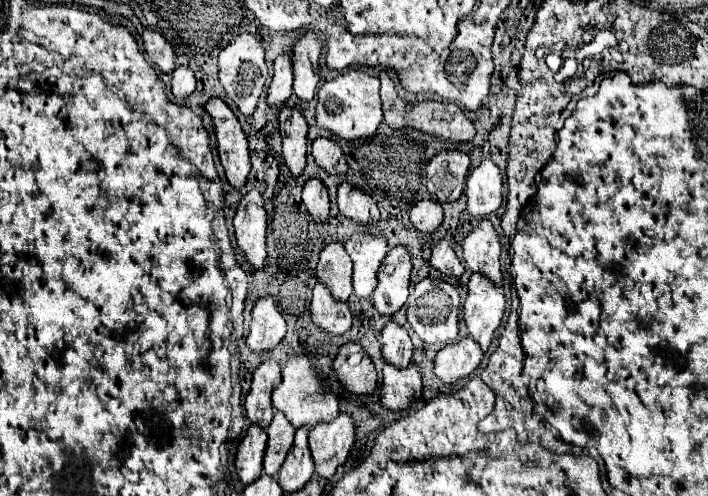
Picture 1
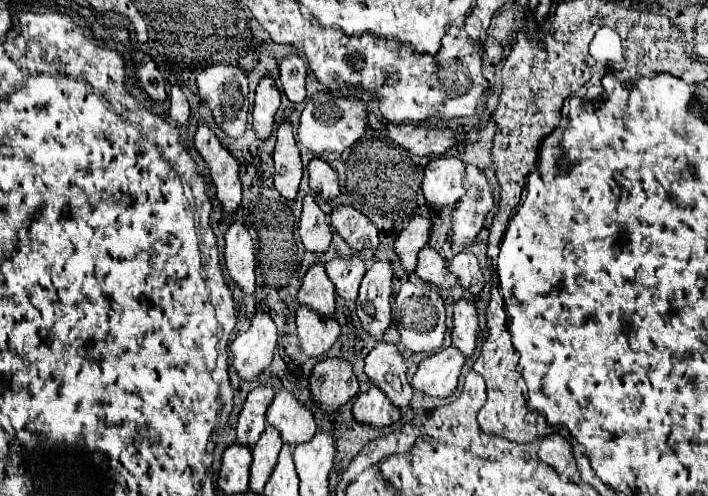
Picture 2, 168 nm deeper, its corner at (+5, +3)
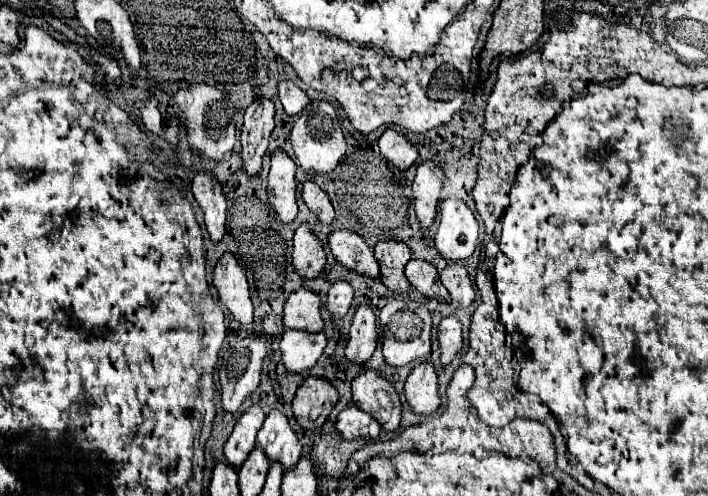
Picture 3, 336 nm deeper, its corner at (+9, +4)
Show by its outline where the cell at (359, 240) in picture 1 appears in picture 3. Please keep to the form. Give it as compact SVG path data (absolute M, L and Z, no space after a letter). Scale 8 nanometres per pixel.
M334 280L326 296L326 304L332 316L344 316L352 304L352 298L354 298L354 288L350 286L350 282Z

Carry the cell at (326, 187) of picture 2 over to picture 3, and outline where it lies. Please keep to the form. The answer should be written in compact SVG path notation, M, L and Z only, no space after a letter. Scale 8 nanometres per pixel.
M306 180L304 182L302 198L310 206L310 210L314 210L318 214L318 218L324 224L328 224L328 222L334 220L334 206L332 206L332 202L330 202L328 194L314 180Z

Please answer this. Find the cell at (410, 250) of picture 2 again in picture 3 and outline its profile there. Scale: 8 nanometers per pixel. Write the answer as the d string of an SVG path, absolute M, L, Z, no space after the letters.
M382 240L374 248L378 264L380 264L380 276L382 282L394 292L402 294L410 288L410 282L404 274L404 266L410 260L412 252L410 248L400 240Z

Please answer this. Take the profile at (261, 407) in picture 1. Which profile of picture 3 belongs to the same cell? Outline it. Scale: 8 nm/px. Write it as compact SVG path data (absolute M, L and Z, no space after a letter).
M252 404L242 416L236 418L234 430L224 446L224 454L228 464L234 464L236 468L242 466L246 456L256 446L256 434L260 430L260 424L264 424L264 410L260 404Z

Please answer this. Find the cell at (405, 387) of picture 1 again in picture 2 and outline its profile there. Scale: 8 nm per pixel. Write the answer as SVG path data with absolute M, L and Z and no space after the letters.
M370 387L366 395L362 393L352 407L354 421L372 425L372 427L388 427L400 419L400 409L394 407L388 397L376 387Z

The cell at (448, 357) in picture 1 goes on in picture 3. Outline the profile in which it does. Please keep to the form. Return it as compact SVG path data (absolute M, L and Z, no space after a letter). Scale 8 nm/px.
M422 362L414 366L410 376L406 378L404 392L408 404L418 414L432 414L440 408L438 396L438 372L432 362Z

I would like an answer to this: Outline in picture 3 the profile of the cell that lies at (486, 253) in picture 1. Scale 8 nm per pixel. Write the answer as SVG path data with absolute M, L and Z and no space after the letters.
M462 262L448 264L440 272L440 280L448 288L448 292L452 296L452 304L456 308L468 308L474 302L474 288L472 288L468 270Z

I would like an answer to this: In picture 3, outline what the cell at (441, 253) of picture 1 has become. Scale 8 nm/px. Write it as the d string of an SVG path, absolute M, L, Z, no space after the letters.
M412 258L406 264L406 276L410 280L410 284L426 298L438 298L448 302L450 294L446 292L444 284L440 282L440 274L434 268L432 262L428 260L420 260L420 258Z

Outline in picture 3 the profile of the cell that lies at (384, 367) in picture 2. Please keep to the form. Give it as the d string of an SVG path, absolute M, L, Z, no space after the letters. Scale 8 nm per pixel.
M364 368L362 374L358 374L354 380L352 380L352 400L368 410L368 414L376 416L376 420L382 424L384 430L392 432L400 426L400 418L402 418L402 402L400 402L400 396L394 388L394 384L390 380L386 380L378 370L372 370L372 368Z

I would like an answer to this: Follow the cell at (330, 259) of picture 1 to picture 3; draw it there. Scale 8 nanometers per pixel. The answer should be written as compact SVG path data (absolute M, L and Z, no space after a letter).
M300 286L284 304L284 328L320 332L324 328L320 306L320 294L306 286Z

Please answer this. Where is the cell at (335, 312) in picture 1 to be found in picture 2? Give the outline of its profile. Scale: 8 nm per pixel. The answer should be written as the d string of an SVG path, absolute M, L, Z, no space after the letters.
M298 307L296 331L302 353L308 357L322 357L336 343L340 325L334 319L322 319L308 307Z

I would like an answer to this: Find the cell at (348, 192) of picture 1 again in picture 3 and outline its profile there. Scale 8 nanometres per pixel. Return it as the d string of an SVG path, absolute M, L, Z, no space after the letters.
M332 230L328 236L328 246L338 262L344 266L364 272L368 276L378 276L378 260L372 246L366 244L362 236L350 230Z

